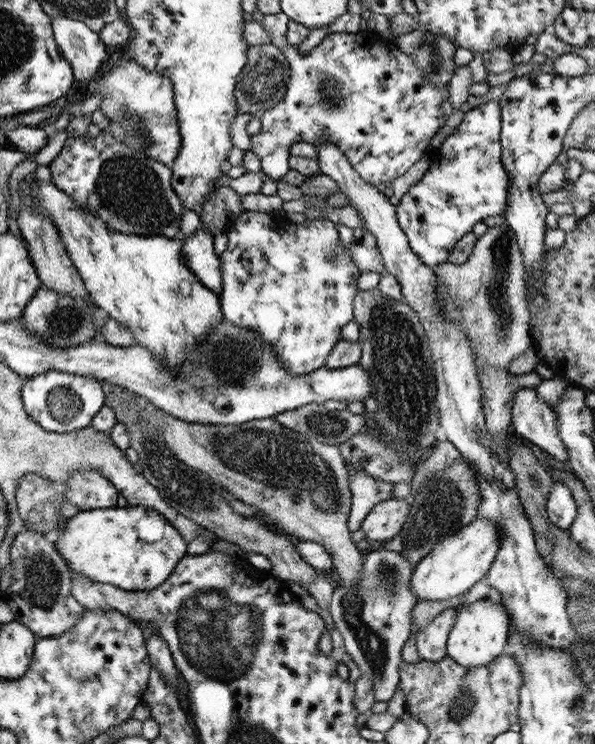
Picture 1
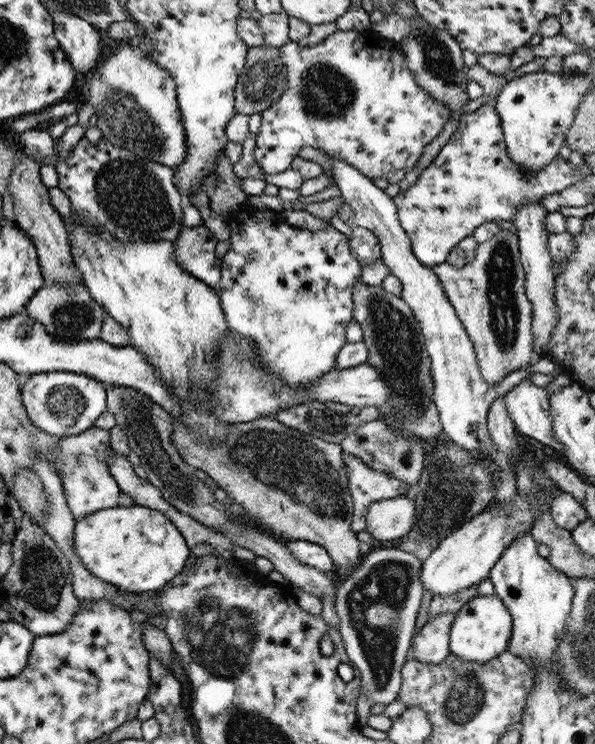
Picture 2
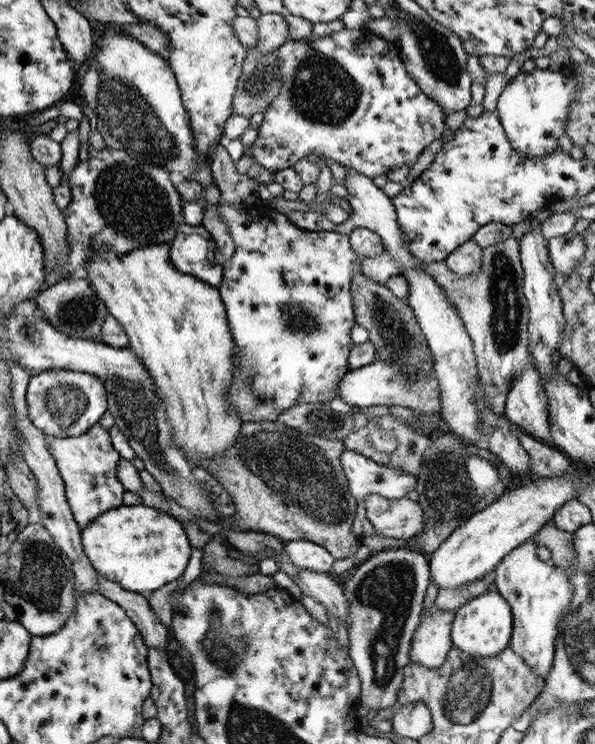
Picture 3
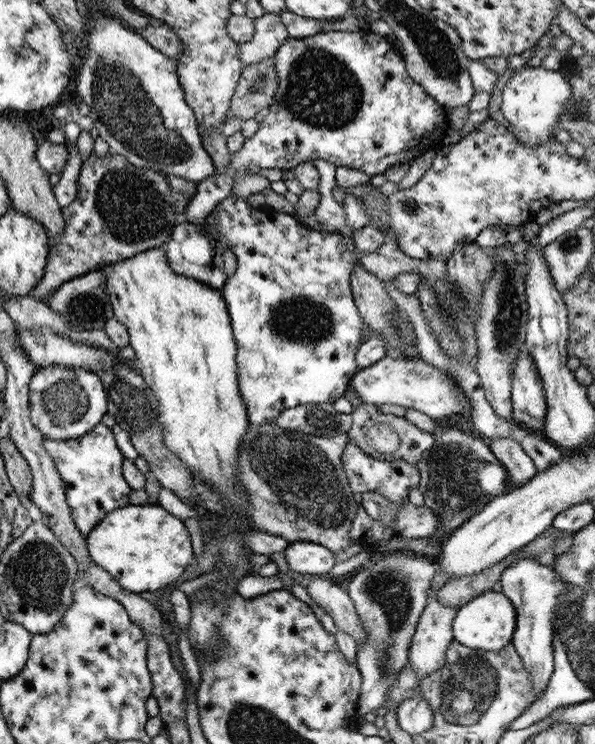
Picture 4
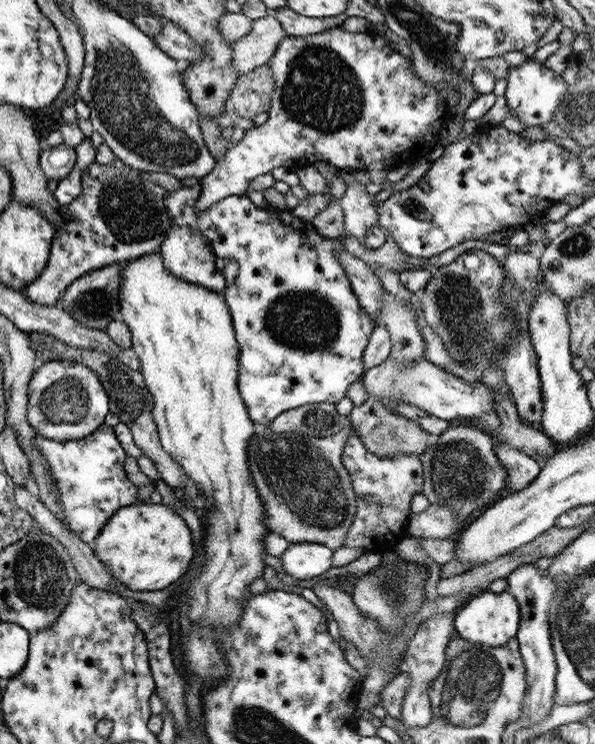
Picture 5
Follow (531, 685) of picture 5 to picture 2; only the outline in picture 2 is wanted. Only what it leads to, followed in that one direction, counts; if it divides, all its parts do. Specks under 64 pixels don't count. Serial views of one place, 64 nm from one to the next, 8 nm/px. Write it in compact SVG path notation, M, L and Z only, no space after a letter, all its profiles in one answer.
M529 533L513 540L488 573L493 594L502 602L512 620L508 648L524 664L547 665L565 634L565 619L570 614L574 594L571 578L538 556Z

